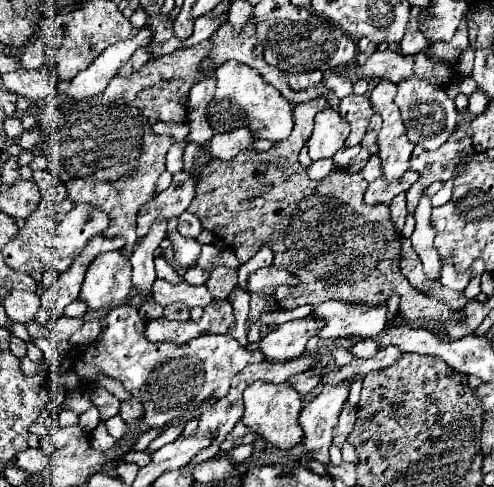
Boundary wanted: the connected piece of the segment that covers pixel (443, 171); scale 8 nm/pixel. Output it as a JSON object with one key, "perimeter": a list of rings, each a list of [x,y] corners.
{"perimeter":[[[462,129],[454,131],[450,139],[438,147],[436,151],[424,151],[422,147],[414,147],[412,151],[412,171],[416,171],[420,177],[418,181],[408,189],[406,193],[406,203],[408,203],[408,213],[412,213],[422,197],[422,191],[432,185],[434,181],[446,181],[452,177],[454,167],[460,161],[462,153],[472,153],[472,143],[470,135]]]}

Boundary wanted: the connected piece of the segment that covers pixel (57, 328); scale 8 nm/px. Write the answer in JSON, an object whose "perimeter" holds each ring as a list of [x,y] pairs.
{"perimeter":[[[60,317],[60,319],[54,323],[54,327],[52,327],[52,331],[50,331],[50,337],[52,337],[54,341],[66,341],[78,327],[82,327],[82,323],[84,323],[84,319]]]}

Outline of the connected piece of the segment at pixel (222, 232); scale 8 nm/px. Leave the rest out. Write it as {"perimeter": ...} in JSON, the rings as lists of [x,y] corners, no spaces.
{"perimeter":[[[316,97],[306,103],[298,103],[294,107],[294,129],[288,139],[272,145],[268,151],[241,151],[230,161],[208,161],[198,171],[198,187],[194,201],[188,211],[194,213],[202,227],[212,231],[216,239],[220,239],[230,251],[238,257],[240,263],[246,263],[260,247],[270,247],[274,251],[272,265],[286,267],[296,279],[298,285],[280,285],[274,291],[274,299],[282,309],[296,309],[302,305],[318,305],[324,301],[346,301],[352,305],[374,307],[378,303],[386,303],[392,295],[400,297],[398,317],[402,321],[420,321],[428,319],[436,325],[446,325],[450,319],[466,319],[464,309],[452,311],[448,303],[436,299],[434,295],[416,291],[408,279],[400,273],[400,237],[390,219],[390,209],[384,205],[366,205],[364,191],[368,183],[362,173],[348,173],[344,169],[332,169],[330,175],[322,181],[312,181],[306,175],[304,165],[298,161],[298,153],[308,139],[314,123],[314,115],[328,107],[326,97]]]}

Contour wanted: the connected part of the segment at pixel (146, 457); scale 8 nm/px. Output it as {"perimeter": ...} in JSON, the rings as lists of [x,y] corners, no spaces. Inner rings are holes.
{"perimeter":[[[128,451],[126,455],[122,455],[122,461],[128,461],[128,463],[136,463],[136,465],[148,465],[152,459],[152,453],[150,451]]]}

